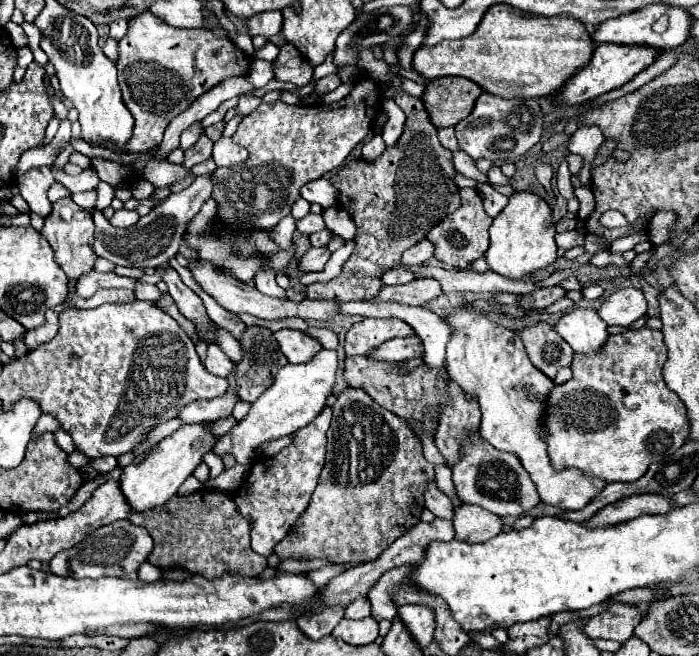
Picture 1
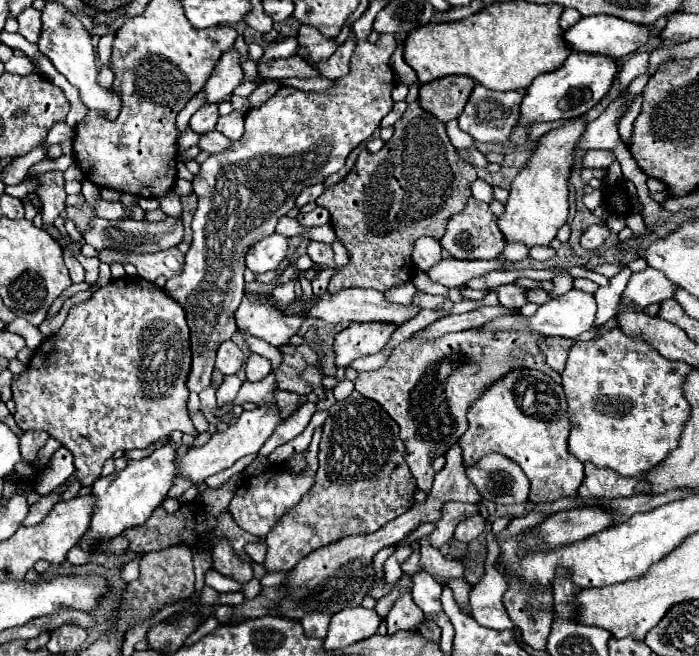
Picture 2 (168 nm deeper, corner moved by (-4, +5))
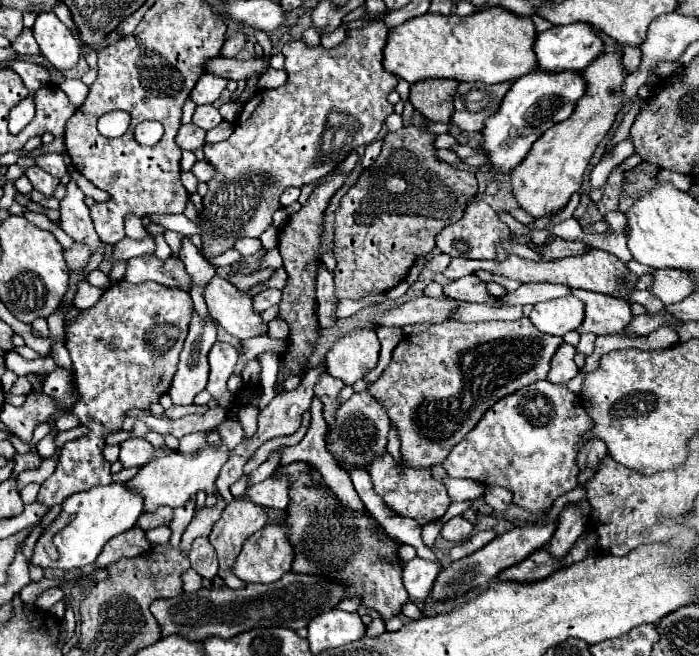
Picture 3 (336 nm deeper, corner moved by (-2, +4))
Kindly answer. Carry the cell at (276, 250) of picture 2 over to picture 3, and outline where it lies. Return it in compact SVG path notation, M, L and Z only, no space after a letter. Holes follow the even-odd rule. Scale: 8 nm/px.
M240 236L234 240L234 250L238 250L242 256L250 256L250 254L258 254L262 250L262 244L260 240L256 238L246 238L246 236Z

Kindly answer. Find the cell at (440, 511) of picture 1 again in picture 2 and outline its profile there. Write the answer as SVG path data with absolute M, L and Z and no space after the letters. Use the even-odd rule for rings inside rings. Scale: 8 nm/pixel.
M458 331L432 341L408 339L392 349L386 363L376 371L360 371L356 391L380 403L384 411L400 425L400 437L406 443L406 463L416 477L418 489L432 491L432 459L444 455L468 429L468 403L480 391L512 369L530 367L548 371L544 355L538 349L540 333L534 331Z

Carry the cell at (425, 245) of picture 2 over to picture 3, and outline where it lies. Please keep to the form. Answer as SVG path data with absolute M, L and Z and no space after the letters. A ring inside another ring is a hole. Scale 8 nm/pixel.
M434 254L434 256L430 256L428 258L428 262L426 262L426 266L432 270L432 272L444 272L444 268L450 264L450 256L446 256L446 254Z

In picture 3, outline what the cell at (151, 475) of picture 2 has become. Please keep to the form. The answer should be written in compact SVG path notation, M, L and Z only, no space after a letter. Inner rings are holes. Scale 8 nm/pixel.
M112 482L108 486L100 486L100 488L92 488L88 492L74 494L62 502L60 516L36 540L34 552L30 556L30 564L40 566L42 570L46 570L46 568L72 570L72 568L88 566L102 552L104 544L112 536L118 536L118 534L130 530L136 524L140 514L142 514L142 498L134 496L134 492L128 492L126 484ZM62 518L66 520L64 528L62 528ZM48 534L50 534L50 544L46 546Z

